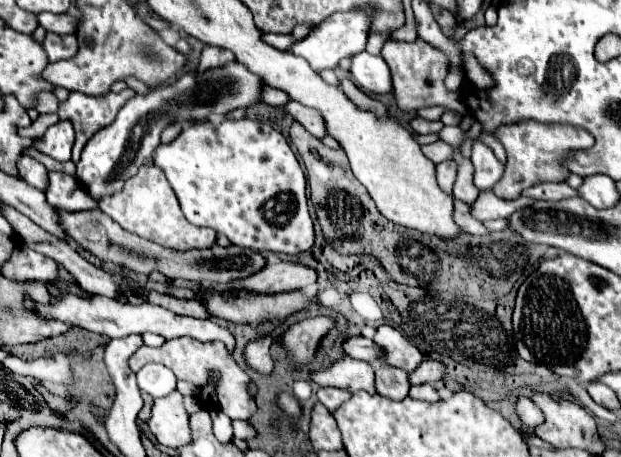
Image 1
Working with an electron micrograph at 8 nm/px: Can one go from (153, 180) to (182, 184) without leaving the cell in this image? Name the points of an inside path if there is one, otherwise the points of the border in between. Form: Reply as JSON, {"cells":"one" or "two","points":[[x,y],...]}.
{"cells":"two","points":[[150,162],[158,166],[159,170],[163,171],[163,174],[166,174],[174,193],[177,195],[182,213],[192,223]]}

